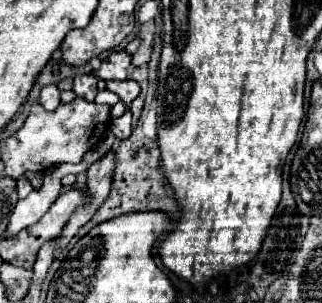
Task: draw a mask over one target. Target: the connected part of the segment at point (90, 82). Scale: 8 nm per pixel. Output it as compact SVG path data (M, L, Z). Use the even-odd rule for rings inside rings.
M80 75L74 79L74 87L72 91L78 95L78 97L84 97L86 101L92 101L96 97L96 83L98 79L94 75Z

